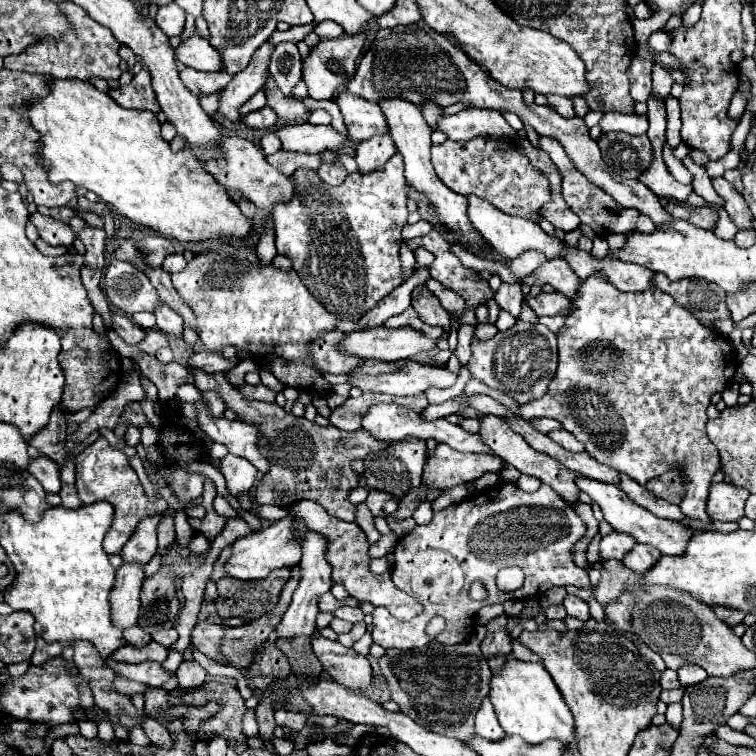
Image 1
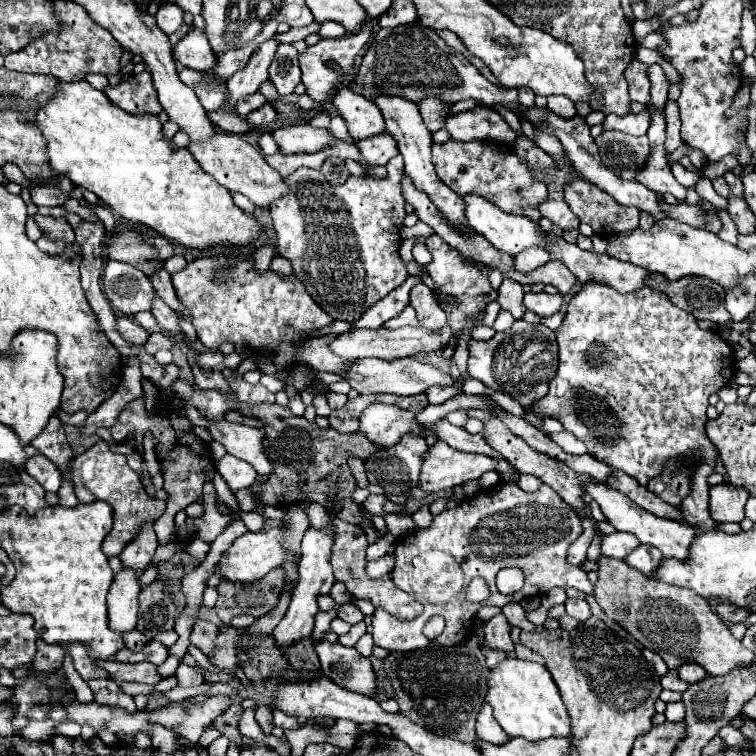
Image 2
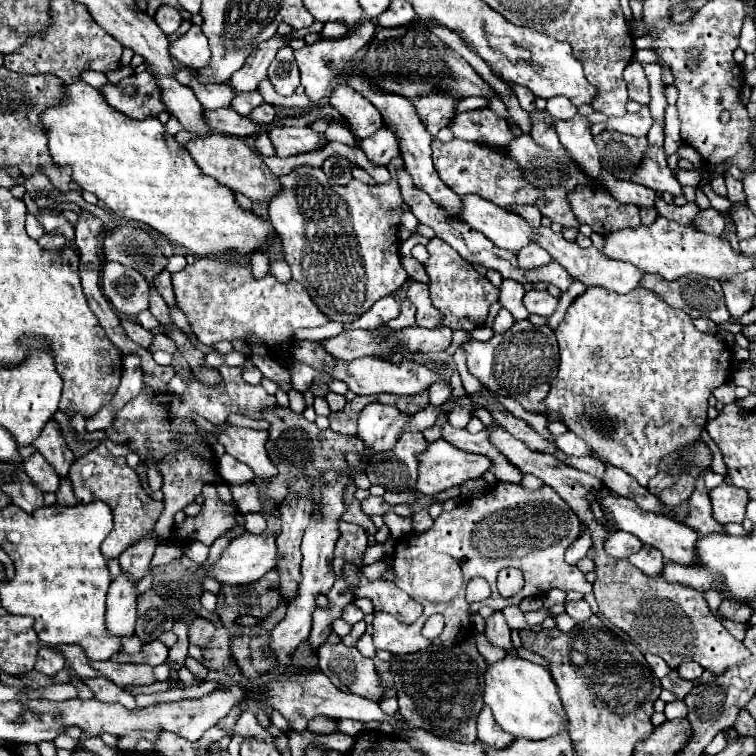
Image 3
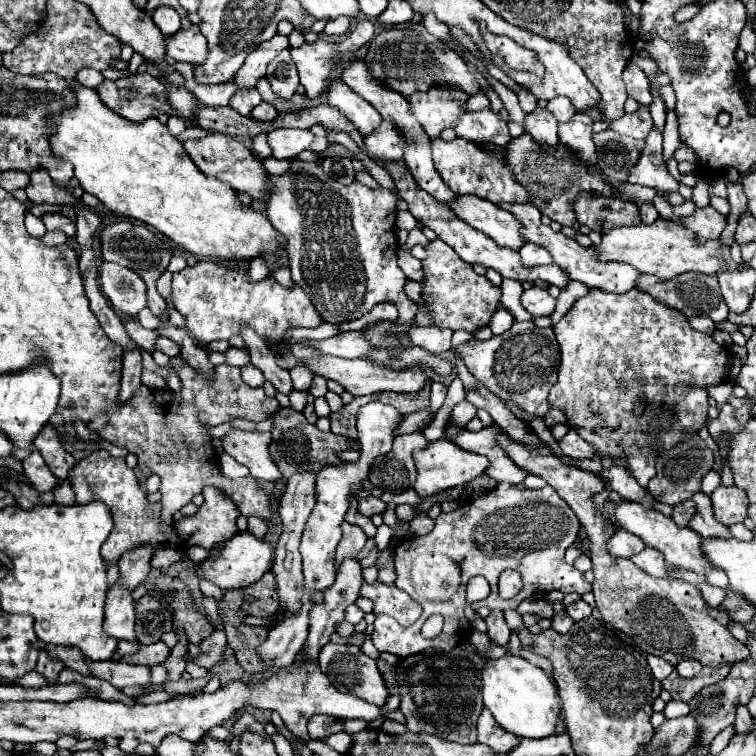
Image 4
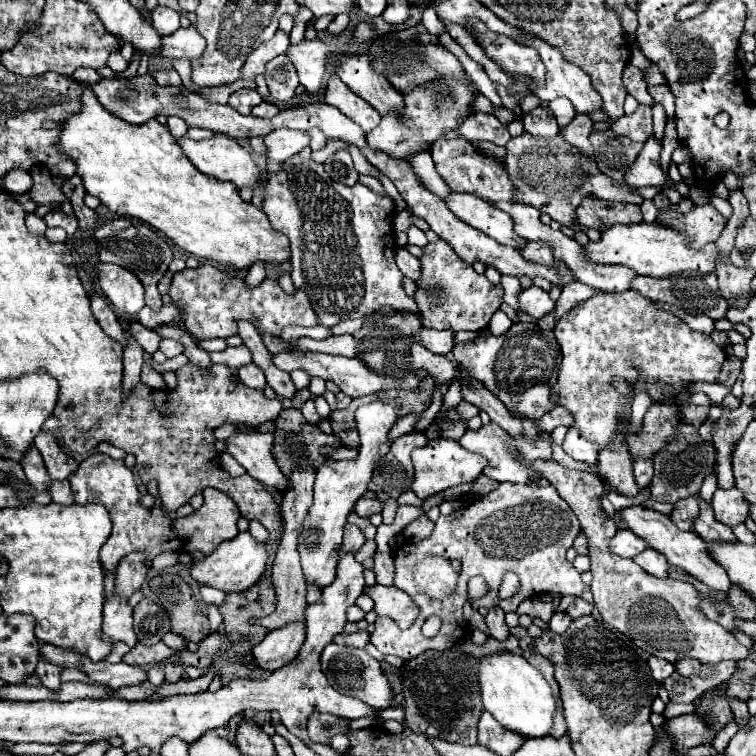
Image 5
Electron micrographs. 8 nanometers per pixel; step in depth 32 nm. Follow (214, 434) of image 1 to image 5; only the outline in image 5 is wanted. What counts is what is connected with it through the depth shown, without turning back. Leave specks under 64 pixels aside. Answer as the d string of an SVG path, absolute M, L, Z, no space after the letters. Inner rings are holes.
M252 432L252 434L234 434L228 440L228 454L232 454L246 472L256 478L266 488L276 492L288 490L288 478L280 472L272 456L272 434L270 432Z

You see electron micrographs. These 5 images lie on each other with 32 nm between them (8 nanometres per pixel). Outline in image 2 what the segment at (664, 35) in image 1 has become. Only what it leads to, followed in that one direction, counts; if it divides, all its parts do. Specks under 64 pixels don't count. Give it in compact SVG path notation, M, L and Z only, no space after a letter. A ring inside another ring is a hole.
M653 32L640 41L640 45L653 50L660 50L664 46L664 37L660 32Z

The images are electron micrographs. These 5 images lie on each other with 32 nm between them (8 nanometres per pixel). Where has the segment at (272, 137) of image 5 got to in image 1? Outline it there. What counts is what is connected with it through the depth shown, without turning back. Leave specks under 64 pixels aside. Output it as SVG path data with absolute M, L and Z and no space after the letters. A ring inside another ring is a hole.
M288 124L276 130L276 136L282 142L282 150L286 152L308 152L316 154L322 150L340 148L346 142L346 136L338 134L332 126L312 126L304 124Z

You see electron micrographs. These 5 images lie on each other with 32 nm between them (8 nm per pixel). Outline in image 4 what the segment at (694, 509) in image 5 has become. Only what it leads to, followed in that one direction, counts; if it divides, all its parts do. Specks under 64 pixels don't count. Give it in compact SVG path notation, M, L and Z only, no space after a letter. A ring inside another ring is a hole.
M688 498L688 500L684 500L684 502L680 502L680 504L674 506L672 520L676 522L676 526L684 528L684 526L688 526L688 520L694 516L694 512L696 512L696 508L692 504L692 498Z

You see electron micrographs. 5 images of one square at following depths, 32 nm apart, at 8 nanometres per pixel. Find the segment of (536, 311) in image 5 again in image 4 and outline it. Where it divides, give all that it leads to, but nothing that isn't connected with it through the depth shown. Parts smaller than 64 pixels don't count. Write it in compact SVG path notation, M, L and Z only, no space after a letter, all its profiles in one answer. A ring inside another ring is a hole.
M536 286L524 290L520 302L532 316L550 316L556 306L556 300L548 294L548 290Z

